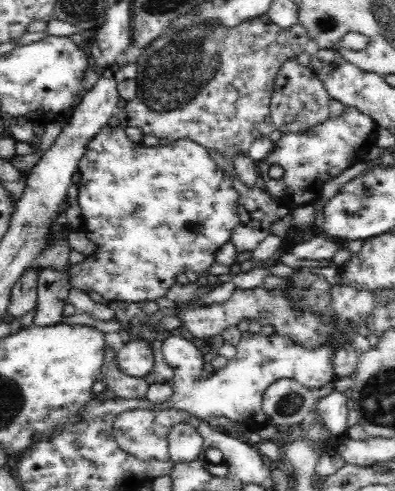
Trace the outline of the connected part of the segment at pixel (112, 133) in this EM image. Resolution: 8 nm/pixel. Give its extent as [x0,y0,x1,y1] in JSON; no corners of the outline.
[68,124,239,302]

